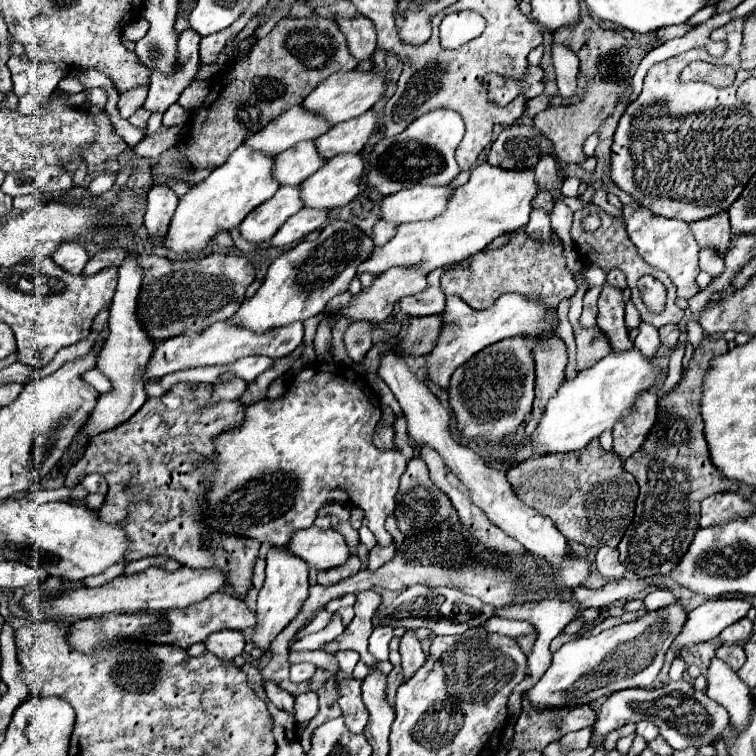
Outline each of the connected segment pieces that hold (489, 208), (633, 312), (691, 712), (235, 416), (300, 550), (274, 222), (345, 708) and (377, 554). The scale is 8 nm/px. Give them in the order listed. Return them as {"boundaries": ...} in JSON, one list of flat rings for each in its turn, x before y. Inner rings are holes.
{"boundaries":[[[484,162,472,170,470,180,464,186,454,190,446,212,434,220,400,224,396,234,384,246,374,246,368,260,358,266,358,276,364,272,378,276,392,266,418,266,428,274,436,268,458,264,482,252,494,238,528,224,536,192,534,170,502,170]],[[629,300,625,305,625,324,627,328,638,328,640,322,640,314,631,300]],[[680,680,670,682,656,690,644,690,644,688,628,688,614,692,600,708,594,724,592,724,592,740,600,742,606,734,612,730,618,730,624,724,638,724,638,720,650,720,660,728,660,736,674,748,684,750,688,746,700,748,706,744,712,744,728,724,728,712,714,700,706,696,706,692,698,692,692,688,692,684],[658,692,658,698,654,696]],[[180,382,172,386,160,398,148,398,144,406,126,422,118,424,116,428,102,432,90,440,82,460,78,460,66,478,66,486,76,486,80,476,98,472,106,478,110,490,106,494,106,502,100,508,100,518,108,524,122,524,126,538,130,540,130,548,126,550,126,560,138,560,146,556,168,556,178,560,182,566,188,568,218,568,226,572,226,582,238,596,246,596,252,588,252,572,254,562,258,558,260,544,250,538,240,536,226,536,222,532,208,532,202,522,202,490,204,478,210,474,210,460,212,460,212,438,226,428,232,428,242,420,244,406,236,402,222,400,218,406,204,406,210,400,210,384,192,384]],[[310,526,294,532,286,548,316,570,336,568,344,564,346,558,352,554,342,534,318,526]],[[280,186,278,192,266,200,266,204,260,204,254,212,250,212,250,216,246,216,246,220,240,224,240,236,254,244,266,242,290,216,302,208,300,188]],[[338,672,336,684,340,690,338,704,342,708,342,718,344,718,346,726,350,728,350,732,362,734,364,726,368,724,368,716,370,716,370,712,366,710,366,706,362,702,362,692,360,692,362,682,352,676,346,676,344,672]],[[394,544,388,546,388,548,372,548,370,550,370,566,368,566,368,570,372,570,372,572,378,570,382,564,390,562,394,558,394,554,396,554]]]}

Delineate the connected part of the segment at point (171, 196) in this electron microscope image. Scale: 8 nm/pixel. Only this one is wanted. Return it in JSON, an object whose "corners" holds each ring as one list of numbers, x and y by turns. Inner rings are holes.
{"corners":[[152,186,146,198,148,210,144,216,144,224,148,234,158,240,168,232,170,220,178,206,178,196,168,186]]}

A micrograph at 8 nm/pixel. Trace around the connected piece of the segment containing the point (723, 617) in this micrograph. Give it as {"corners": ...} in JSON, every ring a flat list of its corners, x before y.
{"corners":[[742,598,708,600,702,606,694,608,688,614,688,622,684,624,684,630,672,642,674,654,680,656,682,650,688,650,694,644,702,644,716,638,726,626,744,618,748,608,750,602]]}

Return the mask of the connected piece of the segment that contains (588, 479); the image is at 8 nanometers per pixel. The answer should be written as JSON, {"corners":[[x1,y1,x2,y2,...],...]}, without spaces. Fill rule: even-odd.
{"corners":[[592,440,578,452,530,458,510,470,506,478,514,494,524,500,526,506,552,518,568,540,590,548,616,548,622,540,624,522,630,522,634,516,638,484,634,476,628,478,622,458,614,450,604,450,598,440]]}

